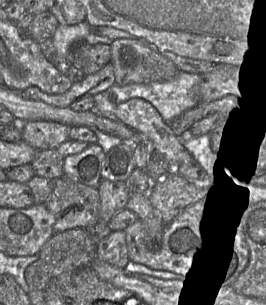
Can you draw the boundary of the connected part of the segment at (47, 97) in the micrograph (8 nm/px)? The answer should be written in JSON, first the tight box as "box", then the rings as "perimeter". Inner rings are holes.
{"box":[21,62,114,108],"perimeter":[[[109,62],[97,73],[86,75],[80,82],[73,83],[63,94],[48,94],[33,86],[24,89],[21,94],[26,99],[40,100],[55,107],[66,108],[74,101],[104,92],[114,84],[114,66]]]}

